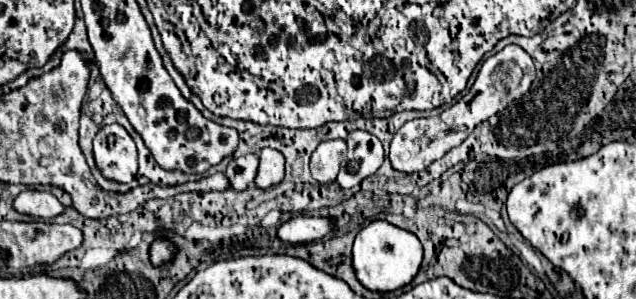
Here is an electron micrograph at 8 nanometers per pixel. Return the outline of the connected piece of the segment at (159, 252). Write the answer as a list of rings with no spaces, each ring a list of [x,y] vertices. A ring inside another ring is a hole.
[[[158,239],[152,243],[152,249],[150,249],[150,255],[152,255],[152,263],[154,265],[162,265],[164,261],[172,259],[174,255],[174,245],[166,239]]]

